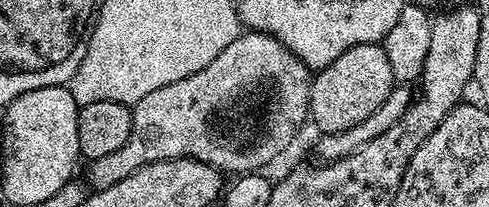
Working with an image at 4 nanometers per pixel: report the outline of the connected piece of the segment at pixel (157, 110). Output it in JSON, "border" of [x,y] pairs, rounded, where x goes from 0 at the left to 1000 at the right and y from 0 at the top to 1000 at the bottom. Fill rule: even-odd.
{"border":[[[519,150],[491,155],[489,179],[476,188],[476,208],[468,208],[436,304],[427,304],[427,324],[378,382],[362,382],[362,401],[346,401],[346,420],[321,420],[321,440],[278,498],[268,527],[272,633],[256,710],[239,710],[239,729],[184,783],[176,802],[174,870],[188,918],[221,913],[231,903],[231,884],[247,884],[247,865],[264,865],[272,826],[305,787],[360,778],[372,758],[427,787],[458,845],[536,821],[536,797],[550,792],[554,758],[575,754],[601,691],[620,580],[630,580],[638,386],[640,353],[628,309],[564,179]]]}

